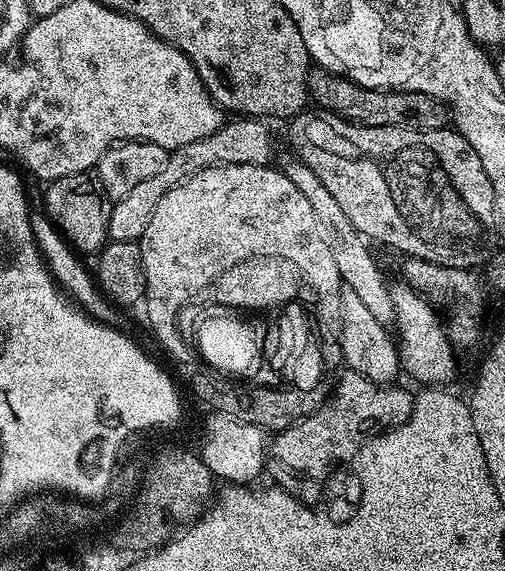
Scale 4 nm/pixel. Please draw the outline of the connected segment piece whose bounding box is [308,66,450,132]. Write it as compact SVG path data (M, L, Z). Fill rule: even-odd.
M316 66L308 74L308 95L311 103L325 113L341 116L352 124L361 124L367 128L409 128L415 132L429 132L445 127L449 123L450 113L441 100L421 92L389 92L382 88L358 86L353 80L338 76L335 72Z

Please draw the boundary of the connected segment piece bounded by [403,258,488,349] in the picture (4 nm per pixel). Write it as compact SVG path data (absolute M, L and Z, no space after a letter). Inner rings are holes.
M408 258L403 262L404 276L408 279L405 281L437 309L443 312L444 308L448 339L453 345L460 349L478 343L480 331L484 328L484 307L488 304L488 296L484 293L485 281L481 277L480 281L475 271L466 268L447 268L441 264L431 264L415 258Z

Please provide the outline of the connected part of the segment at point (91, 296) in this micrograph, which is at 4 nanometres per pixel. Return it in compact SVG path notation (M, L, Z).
M29 171L23 173L21 180L25 187L25 196L28 197L31 230L35 236L35 242L56 283L75 303L79 304L92 319L102 324L109 324L112 327L123 325L123 311L100 291L99 285L96 283L91 271L89 269L88 271L86 270L85 266L80 262L81 257L75 252L75 249L72 248L68 241L64 239L59 229L47 216L47 211L44 206L44 188L42 181L40 181L33 172Z

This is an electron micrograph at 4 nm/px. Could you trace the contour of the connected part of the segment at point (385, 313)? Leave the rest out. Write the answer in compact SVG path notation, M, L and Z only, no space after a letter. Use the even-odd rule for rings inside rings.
M291 158L282 164L282 170L298 190L302 190L302 195L310 201L310 207L318 217L318 226L322 226L322 238L326 238L326 246L330 246L330 255L334 257L334 262L338 266L338 274L343 287L354 290L358 298L362 298L363 304L373 313L374 318L385 326L391 325L396 319L394 302L392 301L392 291L389 284L384 282L384 276L380 273L380 268L376 265L376 260L372 257L369 241L358 230L354 230L354 222L346 218L346 213L338 207L338 201L322 186L322 182L299 158Z

